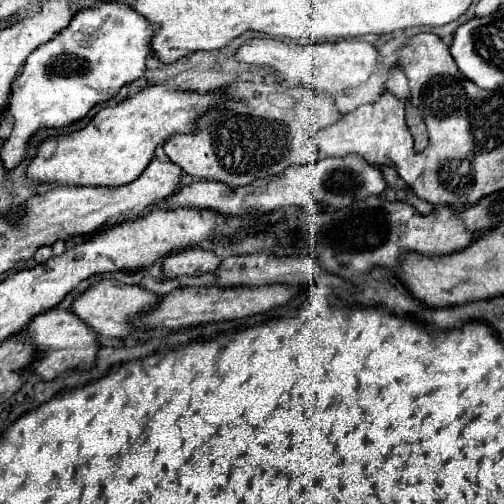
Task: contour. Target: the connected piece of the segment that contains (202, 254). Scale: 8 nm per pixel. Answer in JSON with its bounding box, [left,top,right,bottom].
[163,249,221,279]

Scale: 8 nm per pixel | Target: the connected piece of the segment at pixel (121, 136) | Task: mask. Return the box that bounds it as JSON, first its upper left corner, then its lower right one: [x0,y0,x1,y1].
[25,85,219,187]

